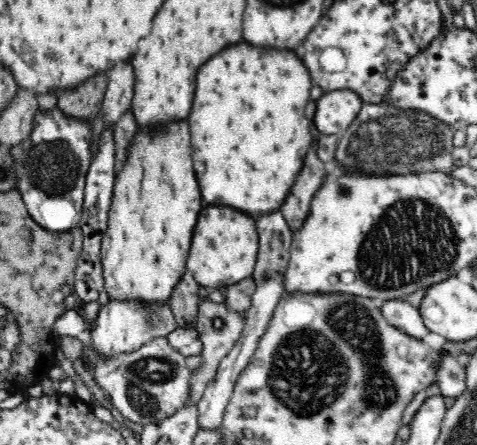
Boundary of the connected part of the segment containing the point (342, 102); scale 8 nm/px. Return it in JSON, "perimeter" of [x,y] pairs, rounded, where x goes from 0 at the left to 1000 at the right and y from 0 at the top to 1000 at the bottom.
{"perimeter":[[[740,202],[679,207],[665,227],[660,281],[673,301],[717,301],[740,276],[763,227]]]}

